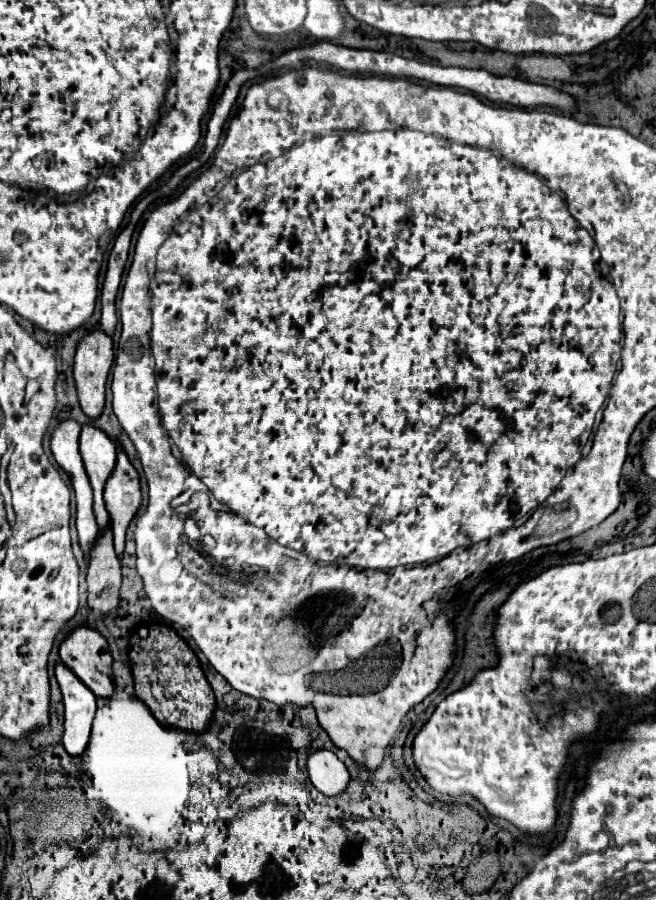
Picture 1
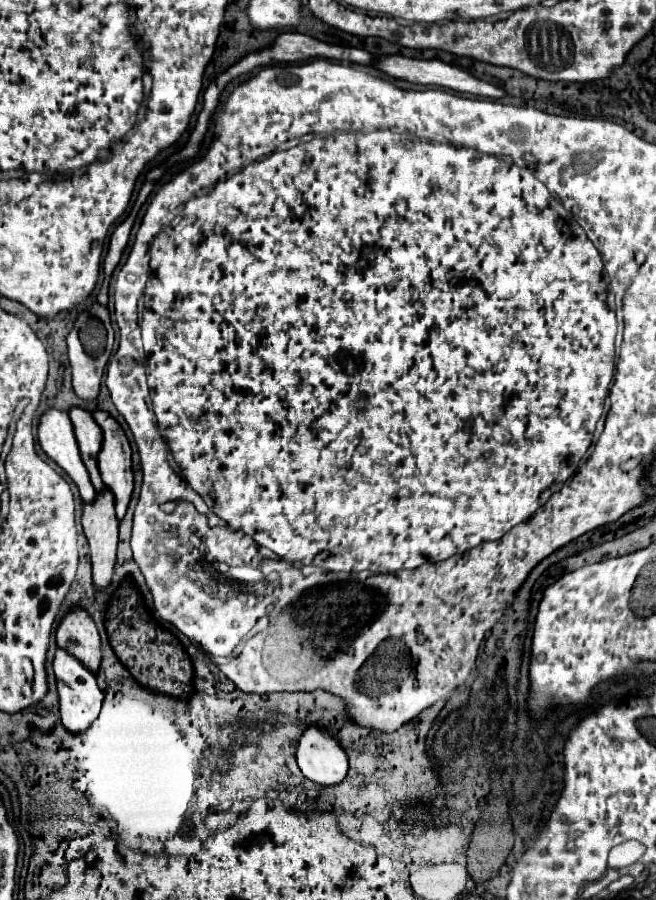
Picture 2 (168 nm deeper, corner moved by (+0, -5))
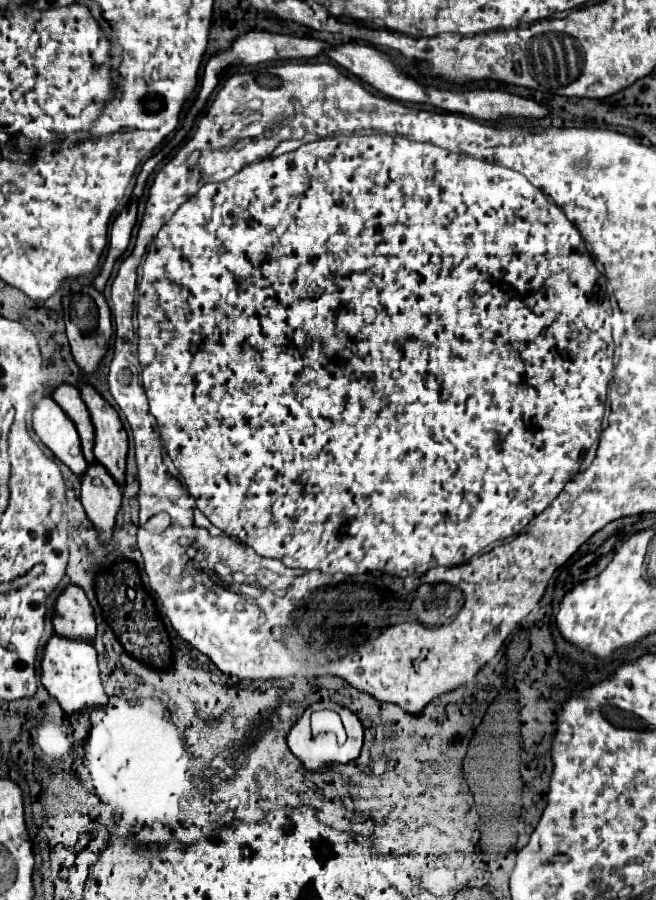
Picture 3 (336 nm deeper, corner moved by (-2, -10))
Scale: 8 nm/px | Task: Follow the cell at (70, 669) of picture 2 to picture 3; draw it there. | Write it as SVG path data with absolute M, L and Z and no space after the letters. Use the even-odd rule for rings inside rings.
M52 634L44 646L44 656L42 656L40 668L42 668L40 682L60 702L64 712L72 714L72 712L80 712L90 706L98 706L98 704L106 706L108 704L108 698L100 684L96 650L90 640L62 638L58 634Z

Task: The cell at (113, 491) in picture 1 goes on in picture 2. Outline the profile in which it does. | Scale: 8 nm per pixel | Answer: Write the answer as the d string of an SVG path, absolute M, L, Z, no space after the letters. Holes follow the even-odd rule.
M104 411L94 413L96 423L104 431L104 443L98 453L98 467L104 485L116 499L116 517L124 519L132 491L134 491L134 473L130 459L130 443L122 427Z

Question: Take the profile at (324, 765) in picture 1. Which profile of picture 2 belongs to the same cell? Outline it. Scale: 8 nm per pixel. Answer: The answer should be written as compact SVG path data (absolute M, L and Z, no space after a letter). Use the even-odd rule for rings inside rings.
M306 729L296 751L298 767L306 779L318 785L338 785L348 773L348 757L336 739Z

